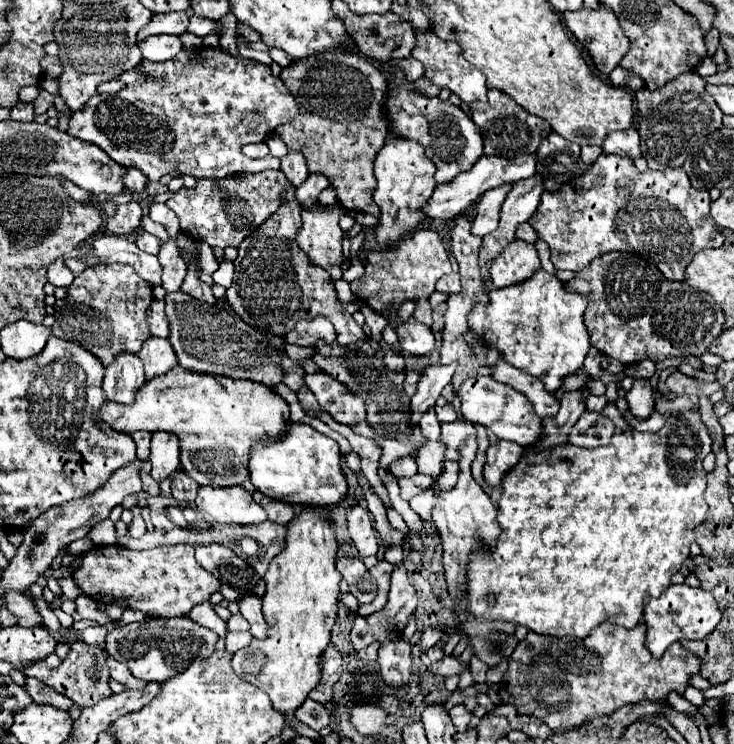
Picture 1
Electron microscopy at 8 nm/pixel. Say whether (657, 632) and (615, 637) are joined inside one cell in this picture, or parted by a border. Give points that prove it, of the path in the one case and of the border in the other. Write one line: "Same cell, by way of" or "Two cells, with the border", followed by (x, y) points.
Two cells, with the border (642, 621), (647, 627), (646, 647), (656, 659), (662, 658), (662, 655), (670, 645), (681, 642)

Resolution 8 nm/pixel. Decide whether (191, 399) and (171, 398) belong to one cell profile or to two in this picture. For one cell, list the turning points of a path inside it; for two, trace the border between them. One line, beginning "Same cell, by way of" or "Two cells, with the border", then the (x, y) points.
Same cell, by way of (181, 400)

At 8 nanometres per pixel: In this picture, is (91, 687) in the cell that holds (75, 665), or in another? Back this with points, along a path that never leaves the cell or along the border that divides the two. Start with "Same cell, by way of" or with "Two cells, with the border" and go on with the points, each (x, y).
Same cell, by way of (81, 676)

